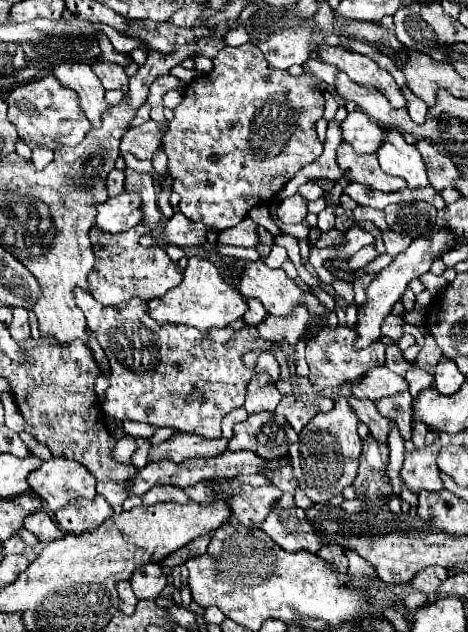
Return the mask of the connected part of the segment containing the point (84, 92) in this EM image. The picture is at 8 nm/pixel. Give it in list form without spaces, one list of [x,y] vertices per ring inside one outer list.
[[[63,63],[55,65],[51,69],[55,79],[63,87],[71,87],[79,93],[81,109],[89,117],[93,127],[101,125],[101,113],[103,109],[109,109],[109,103],[105,101],[105,89],[99,83],[99,77],[91,71],[87,63]]]

